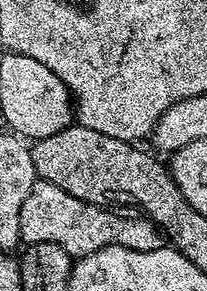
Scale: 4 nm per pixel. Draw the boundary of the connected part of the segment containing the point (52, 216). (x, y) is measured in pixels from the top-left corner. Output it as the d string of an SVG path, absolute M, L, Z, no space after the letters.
M36 179L25 197L25 202L21 202L19 238L24 245L53 242L61 246L61 250L68 252L72 258L88 256L114 244L142 252L164 247L165 240L160 229L150 220L146 218L130 220L129 217L118 216L115 212L118 211L107 206L81 202L81 198L73 198L73 194L65 194L65 190L53 186L53 182Z

